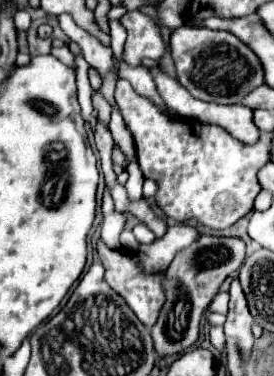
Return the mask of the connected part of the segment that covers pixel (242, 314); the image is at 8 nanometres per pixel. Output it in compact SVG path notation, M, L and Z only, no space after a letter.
M233 279L231 289L229 289L231 301L229 301L229 313L227 313L227 321L223 325L225 335L233 337L241 349L241 353L247 357L253 345L253 335L251 335L251 325L253 325L253 317L247 309L247 301L243 295L243 289L239 287L239 279Z

